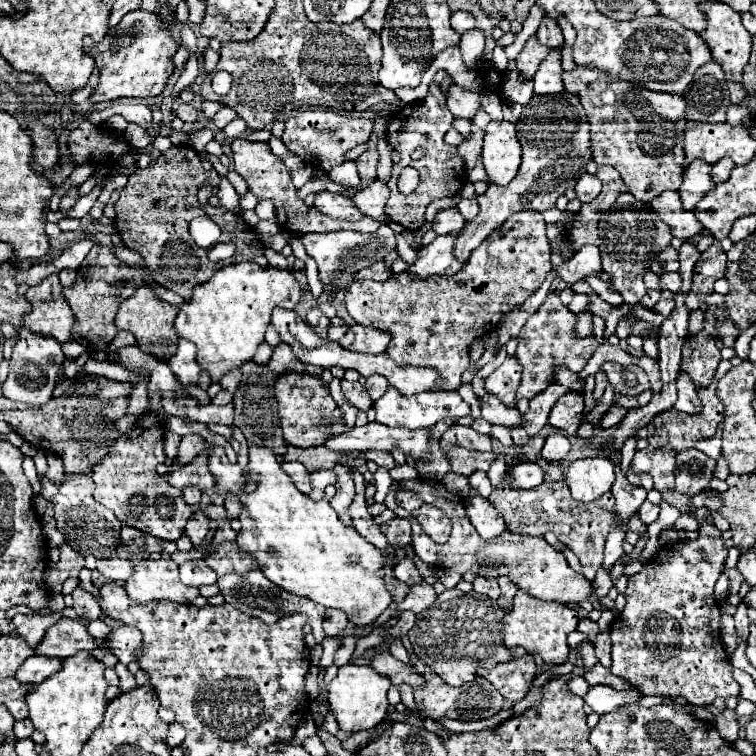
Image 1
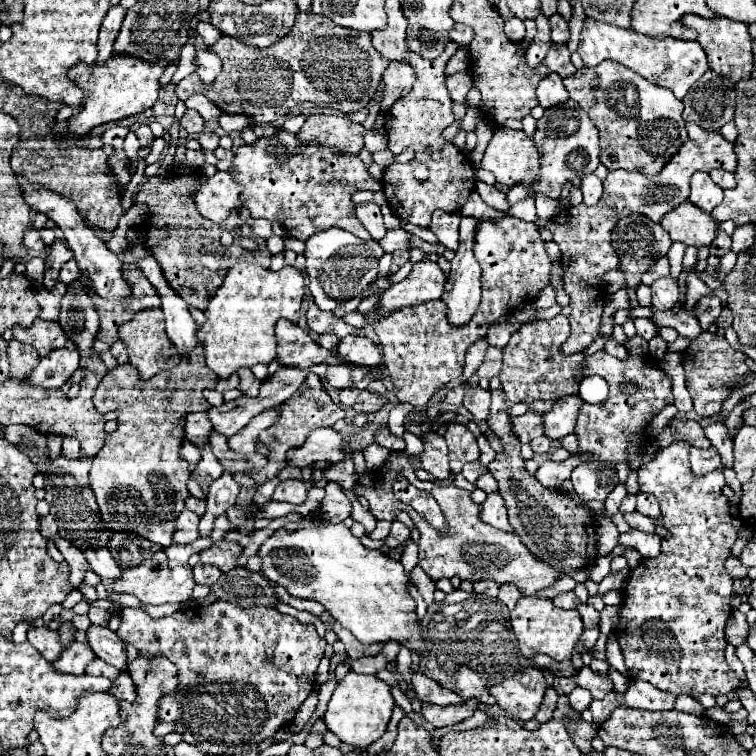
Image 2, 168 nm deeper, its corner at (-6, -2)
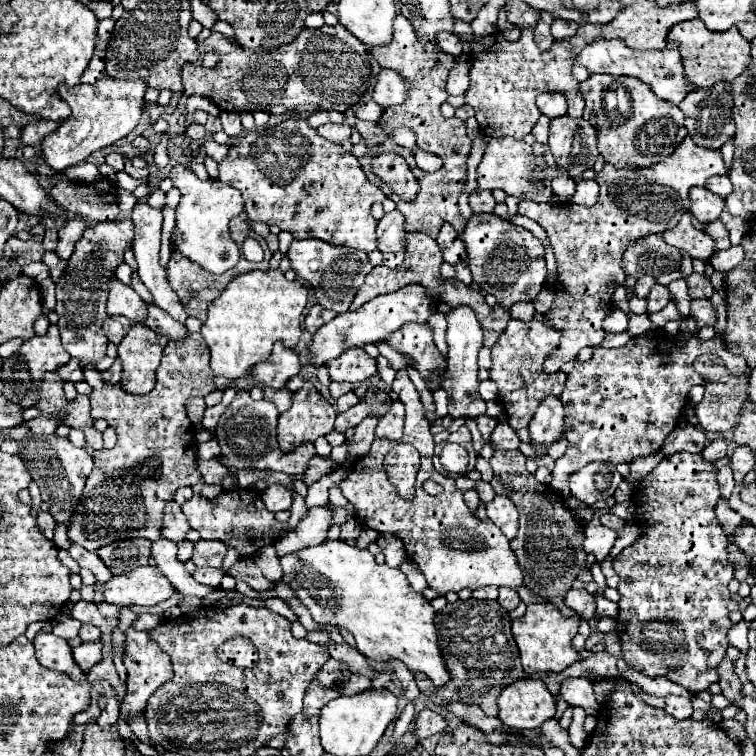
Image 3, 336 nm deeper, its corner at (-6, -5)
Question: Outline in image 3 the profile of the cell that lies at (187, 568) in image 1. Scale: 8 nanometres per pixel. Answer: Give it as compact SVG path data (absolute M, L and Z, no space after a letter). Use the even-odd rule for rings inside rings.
M200 567L194 571L192 575L198 583L202 585L208 585L208 587L218 587L222 583L222 577L224 577L224 571L222 569L212 569L212 567Z

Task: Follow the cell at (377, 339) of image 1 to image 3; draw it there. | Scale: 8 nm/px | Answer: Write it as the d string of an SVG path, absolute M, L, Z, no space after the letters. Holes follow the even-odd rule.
M350 349L338 359L326 363L332 381L362 383L376 373L376 359L372 359L364 349Z

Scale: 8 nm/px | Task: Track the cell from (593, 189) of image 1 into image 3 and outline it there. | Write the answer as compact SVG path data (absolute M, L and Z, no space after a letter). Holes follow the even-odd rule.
M594 179L576 183L576 191L574 191L572 201L574 201L576 205L586 205L586 207L592 207L592 205L598 201L598 183L596 183Z

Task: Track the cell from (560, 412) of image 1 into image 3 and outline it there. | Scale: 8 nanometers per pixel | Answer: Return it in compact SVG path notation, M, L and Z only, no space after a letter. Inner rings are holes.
M548 397L536 409L530 425L530 445L550 447L564 433L564 409L558 397Z

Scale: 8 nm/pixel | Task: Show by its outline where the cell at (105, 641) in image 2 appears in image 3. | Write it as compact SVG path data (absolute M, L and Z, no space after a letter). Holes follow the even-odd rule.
M82 625L82 627L80 627L80 633L78 633L78 637L80 637L82 641L98 641L100 635L102 635L100 629L94 627L94 625Z

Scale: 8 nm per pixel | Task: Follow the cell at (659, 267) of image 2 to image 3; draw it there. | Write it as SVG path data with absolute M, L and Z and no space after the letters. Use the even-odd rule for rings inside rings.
M644 275L644 277L640 277L638 281L636 281L636 285L634 285L634 291L636 291L636 297L642 297L642 299L646 299L648 297L648 291L652 289L652 285L654 285L656 281L654 281L654 277L650 277L650 275Z

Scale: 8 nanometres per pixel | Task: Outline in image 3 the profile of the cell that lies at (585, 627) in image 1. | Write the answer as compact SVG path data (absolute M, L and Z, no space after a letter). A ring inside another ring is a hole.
M570 589L566 593L564 603L576 611L578 615L582 615L584 619L592 619L596 613L596 603L594 603L594 595L590 595L586 589Z

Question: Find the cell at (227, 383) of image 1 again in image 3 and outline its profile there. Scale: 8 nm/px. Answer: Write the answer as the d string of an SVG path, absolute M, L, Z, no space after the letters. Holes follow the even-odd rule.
M264 387L264 399L270 401L270 403L274 403L274 405L278 407L278 411L284 413L284 411L290 407L292 393L290 393L286 387L280 389L280 391L276 391L276 389L272 389L272 387Z

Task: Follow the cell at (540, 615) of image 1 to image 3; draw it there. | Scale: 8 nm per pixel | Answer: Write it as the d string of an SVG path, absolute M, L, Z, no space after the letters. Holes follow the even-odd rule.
M532 603L526 613L512 621L512 635L520 651L522 667L526 675L548 673L548 671L564 671L572 663L578 661L578 651L572 647L572 639L578 633L580 619L578 615L564 617L552 603Z

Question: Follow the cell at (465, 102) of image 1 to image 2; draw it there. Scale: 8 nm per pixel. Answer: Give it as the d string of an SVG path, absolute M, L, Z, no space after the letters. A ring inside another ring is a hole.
M456 72L456 74L446 78L446 88L448 88L448 92L450 92L454 102L464 104L466 102L466 94L472 88L472 76L468 76L464 72Z

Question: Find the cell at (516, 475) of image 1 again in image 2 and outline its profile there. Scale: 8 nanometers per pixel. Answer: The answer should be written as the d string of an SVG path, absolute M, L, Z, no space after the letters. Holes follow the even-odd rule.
M600 350L586 358L584 374L586 376L590 376L590 374L602 376L610 386L610 394L602 404L596 404L596 406L584 404L580 408L578 422L576 422L576 434L578 434L578 442L580 442L578 452L582 452L584 456L570 456L564 462L548 460L538 468L538 472L534 476L546 488L560 488L560 484L570 478L570 472L582 462L590 462L590 460L626 462L628 442L634 440L634 436L638 432L644 432L644 424L642 424L644 416L650 412L660 412L666 404L672 402L672 382L666 376L666 372L662 368L652 365L650 361L644 362L644 357L641 356L630 355L626 360L619 360L606 354L604 350ZM623 382L638 382L640 392L634 396L622 394L619 387ZM614 414L618 414L618 416L614 416Z

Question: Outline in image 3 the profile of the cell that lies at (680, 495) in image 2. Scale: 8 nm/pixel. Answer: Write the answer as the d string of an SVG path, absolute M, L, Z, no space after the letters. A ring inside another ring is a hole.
M680 451L662 459L632 493L640 535L630 547L612 559L612 565L620 575L620 613L616 617L616 633L622 641L624 661L636 671L650 677L668 677L690 691L704 691L708 685L718 681L716 669L726 655L726 633L732 627L726 605L732 597L728 583L734 579L734 567L726 559L728 537L722 535L722 527L714 515L718 499L716 469L704 461L702 455Z

